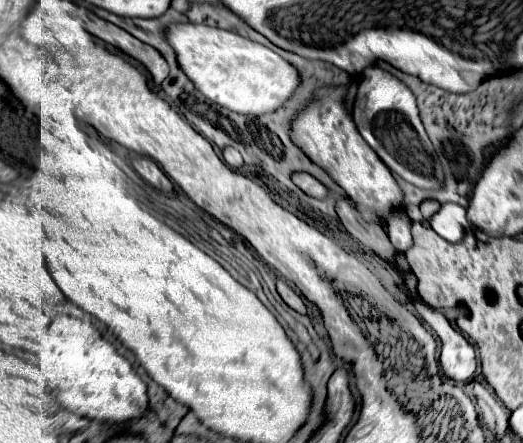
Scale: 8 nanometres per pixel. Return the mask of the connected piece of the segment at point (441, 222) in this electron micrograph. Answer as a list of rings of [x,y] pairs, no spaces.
[[[453,203],[441,205],[441,209],[429,219],[431,227],[447,241],[461,241],[463,233],[471,229],[471,225],[465,217],[465,209]]]

